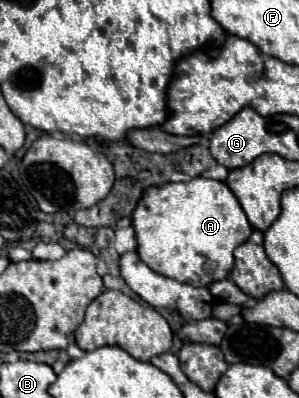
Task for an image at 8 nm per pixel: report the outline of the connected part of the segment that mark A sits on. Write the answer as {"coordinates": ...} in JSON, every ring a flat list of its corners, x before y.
{"coordinates":[[207,177,149,187,133,211,133,227,141,261,155,273,193,287,209,287,215,281,227,279,235,265,233,251,253,233,233,191,223,181]]}

